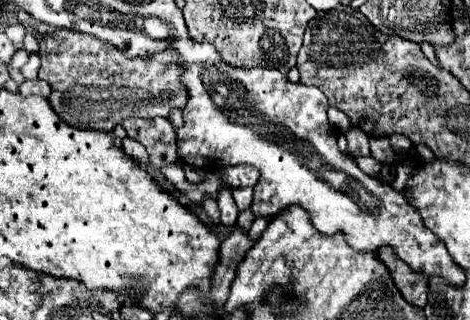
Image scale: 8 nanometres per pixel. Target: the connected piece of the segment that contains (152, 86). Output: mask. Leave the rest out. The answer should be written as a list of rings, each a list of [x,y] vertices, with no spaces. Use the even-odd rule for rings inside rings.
[[[27,27],[27,33],[41,41],[39,47],[39,79],[45,79],[51,85],[49,103],[53,111],[71,127],[77,129],[95,129],[111,133],[117,125],[123,123],[127,117],[169,117],[171,109],[185,107],[185,89],[181,87],[181,69],[177,67],[175,51],[163,51],[163,55],[153,55],[153,59],[129,59],[121,55],[121,51],[113,51],[107,43],[89,39],[89,35],[77,35],[75,31],[53,31],[53,33],[39,33],[35,27]]]

